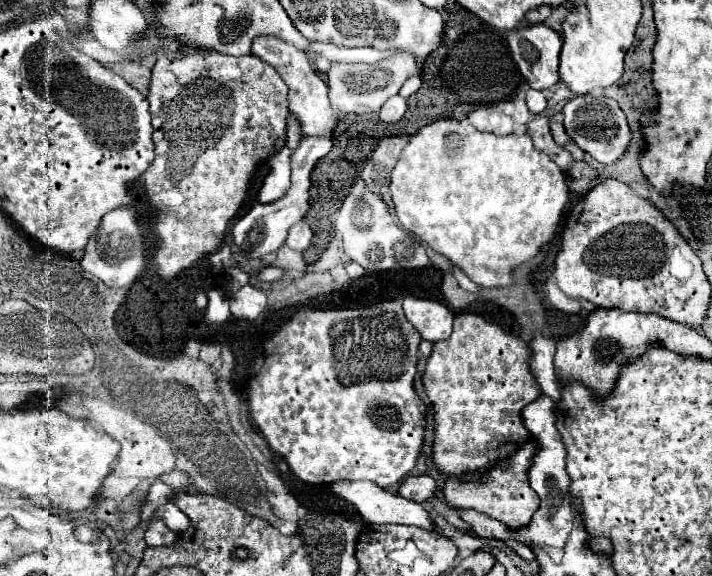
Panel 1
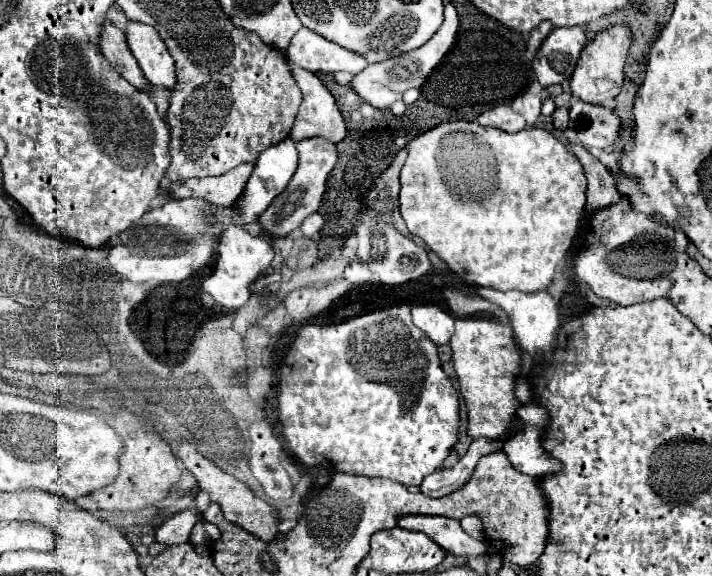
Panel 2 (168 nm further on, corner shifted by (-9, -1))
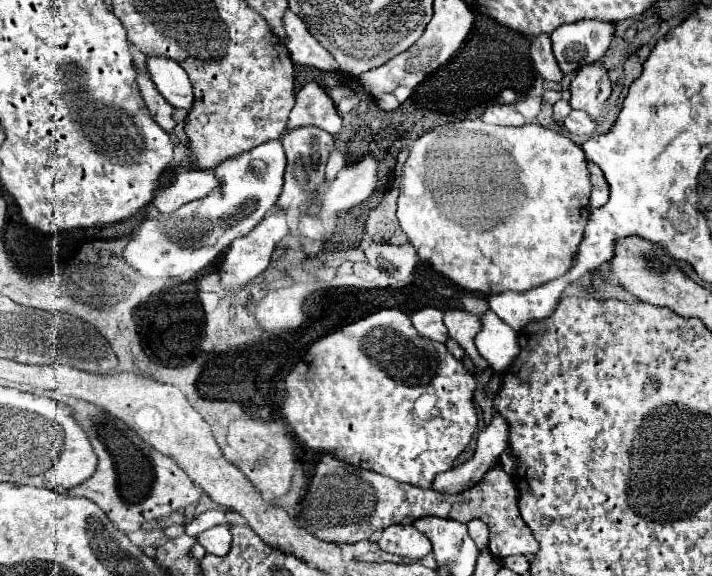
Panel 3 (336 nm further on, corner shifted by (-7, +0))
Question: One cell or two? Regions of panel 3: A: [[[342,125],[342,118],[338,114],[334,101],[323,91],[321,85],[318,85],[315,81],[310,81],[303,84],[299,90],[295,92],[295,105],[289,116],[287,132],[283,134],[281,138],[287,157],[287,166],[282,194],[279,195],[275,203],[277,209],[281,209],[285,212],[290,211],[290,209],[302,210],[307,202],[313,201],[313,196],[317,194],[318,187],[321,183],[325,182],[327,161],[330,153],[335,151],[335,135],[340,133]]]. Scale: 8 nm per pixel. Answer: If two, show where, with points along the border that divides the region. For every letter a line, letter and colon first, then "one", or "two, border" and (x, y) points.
A: two, border (287, 131), (300, 126), (312, 125), (326, 130), (334, 136)

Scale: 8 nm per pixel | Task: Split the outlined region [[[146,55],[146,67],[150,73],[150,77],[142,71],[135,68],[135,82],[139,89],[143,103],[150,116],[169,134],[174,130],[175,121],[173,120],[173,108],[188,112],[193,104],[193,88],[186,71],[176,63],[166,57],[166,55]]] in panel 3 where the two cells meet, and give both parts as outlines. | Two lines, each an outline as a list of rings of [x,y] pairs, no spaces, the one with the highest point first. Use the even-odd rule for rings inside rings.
[[[146,55],[146,67],[154,86],[172,108],[188,112],[193,104],[193,88],[186,71],[166,55]]]
[[[135,68],[135,82],[143,103],[150,112],[150,116],[162,129],[172,134],[175,126],[173,108],[167,103],[164,96],[158,92],[158,88],[154,86],[151,76],[149,77],[142,69]]]

